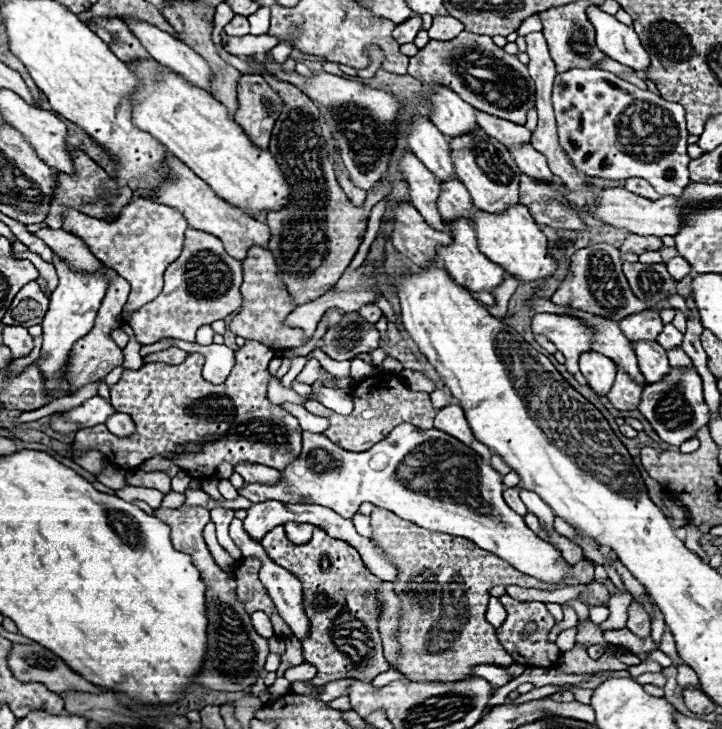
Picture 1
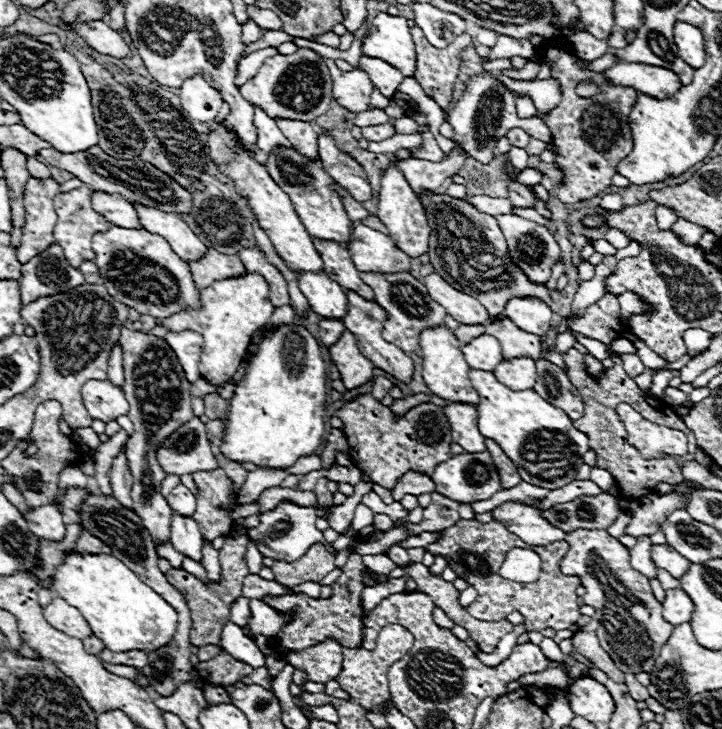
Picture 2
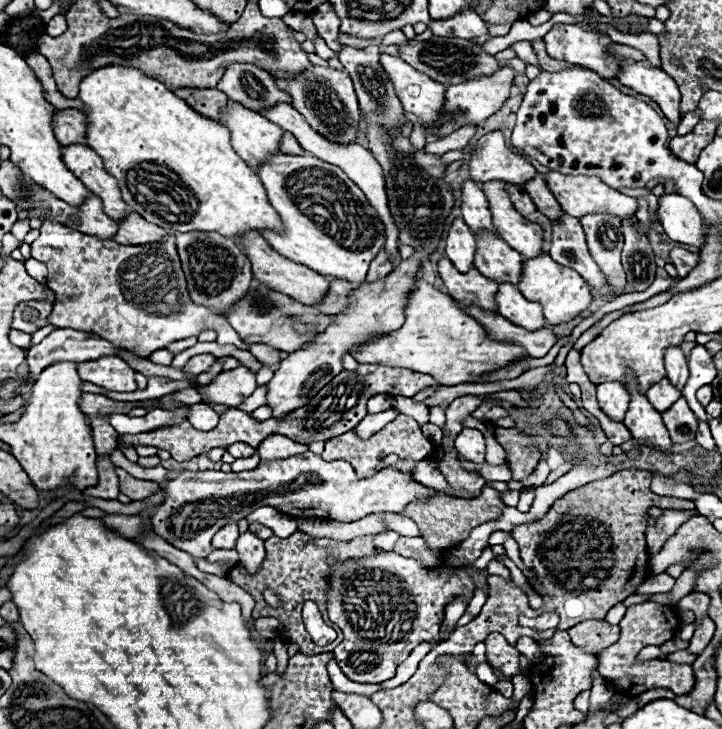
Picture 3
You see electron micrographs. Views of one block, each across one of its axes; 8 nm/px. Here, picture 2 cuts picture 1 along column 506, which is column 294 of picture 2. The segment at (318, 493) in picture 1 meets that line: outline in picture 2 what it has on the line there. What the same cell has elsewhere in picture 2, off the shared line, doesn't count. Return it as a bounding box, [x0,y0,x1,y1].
[248,502,334,562]

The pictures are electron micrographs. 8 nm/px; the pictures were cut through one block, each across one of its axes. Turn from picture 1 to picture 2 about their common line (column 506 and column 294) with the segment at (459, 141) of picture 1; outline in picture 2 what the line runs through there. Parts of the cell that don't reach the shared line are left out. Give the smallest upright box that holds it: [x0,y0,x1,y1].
[266,148,352,248]

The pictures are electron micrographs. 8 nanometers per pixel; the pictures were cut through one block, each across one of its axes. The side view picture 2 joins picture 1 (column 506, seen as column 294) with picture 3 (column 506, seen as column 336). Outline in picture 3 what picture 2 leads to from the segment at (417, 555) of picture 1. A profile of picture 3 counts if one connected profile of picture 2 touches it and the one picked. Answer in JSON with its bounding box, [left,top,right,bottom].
[486,634,518,678]

